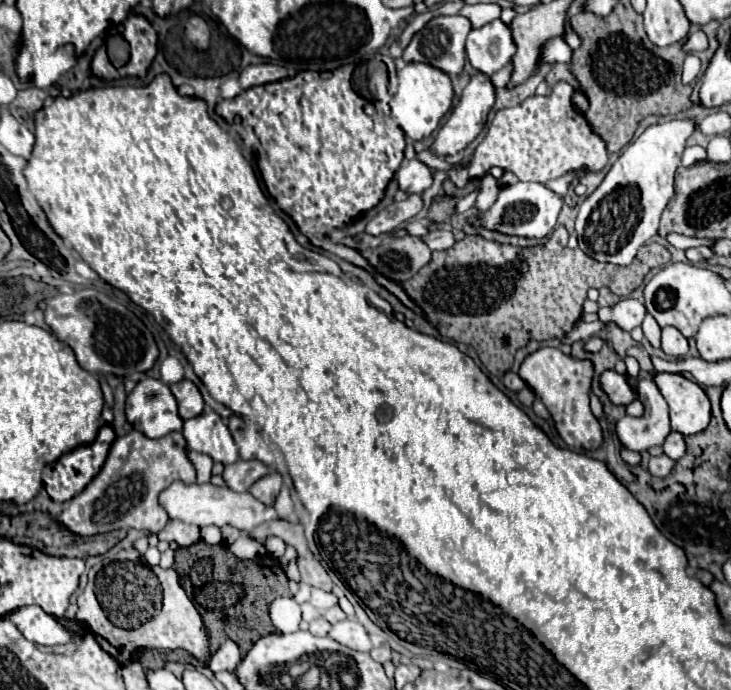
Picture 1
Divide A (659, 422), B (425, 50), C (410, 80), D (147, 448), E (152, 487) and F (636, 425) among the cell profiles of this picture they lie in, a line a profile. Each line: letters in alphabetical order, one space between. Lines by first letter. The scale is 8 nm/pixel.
A F
B
C
D E

